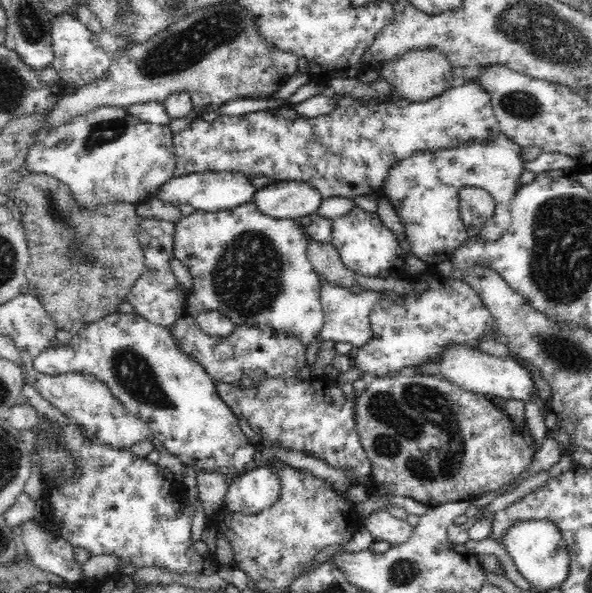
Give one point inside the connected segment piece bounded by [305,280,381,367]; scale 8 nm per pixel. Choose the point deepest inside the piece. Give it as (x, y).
(346, 315)

